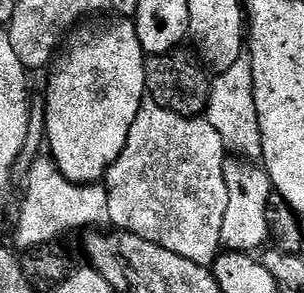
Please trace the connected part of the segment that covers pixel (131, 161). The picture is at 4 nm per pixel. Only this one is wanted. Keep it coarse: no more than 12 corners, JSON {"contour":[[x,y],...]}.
{"contour":[[136,109],[105,171],[108,220],[210,267],[220,138]]}

